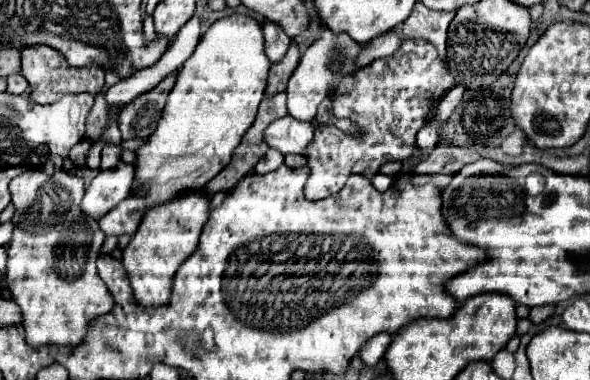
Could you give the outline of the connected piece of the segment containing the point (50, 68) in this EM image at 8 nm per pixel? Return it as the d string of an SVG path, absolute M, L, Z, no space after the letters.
M38 44L38 46L26 46L22 50L22 74L24 78L30 82L32 86L32 94L30 98L38 104L52 104L56 100L60 100L66 94L78 94L78 92L88 92L92 96L96 96L102 86L104 86L104 72L98 66L90 66L90 68L70 68L66 58L62 58L62 54L58 54L58 50Z

